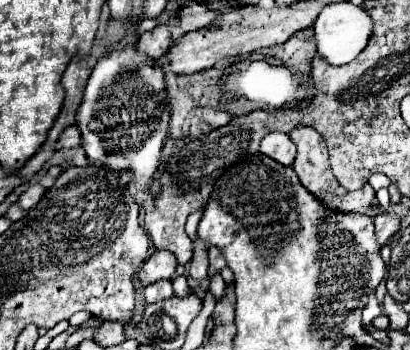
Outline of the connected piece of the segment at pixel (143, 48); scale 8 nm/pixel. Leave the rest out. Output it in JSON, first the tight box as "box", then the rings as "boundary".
{"box":[137,25,171,59],"boundary":[[[157,25],[153,31],[141,33],[141,41],[137,43],[137,49],[141,53],[151,55],[153,59],[159,59],[167,53],[167,49],[171,47],[171,33],[167,25]]]}

